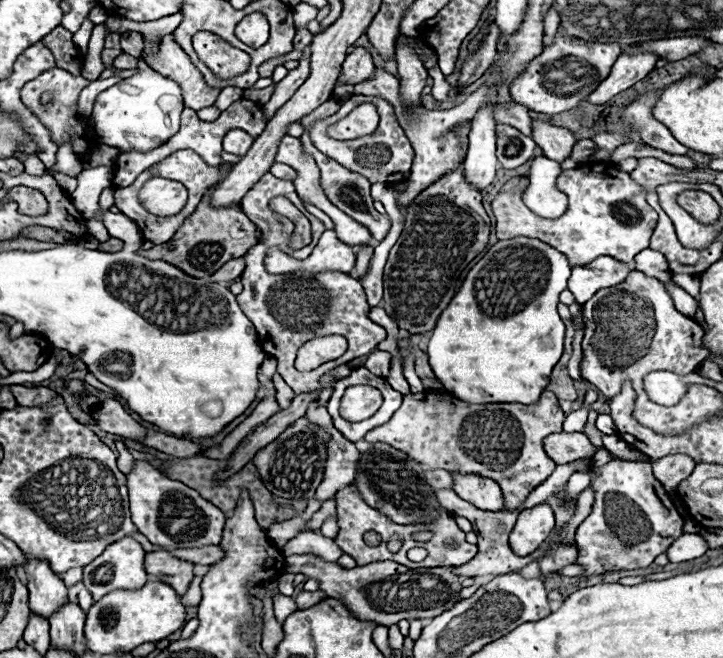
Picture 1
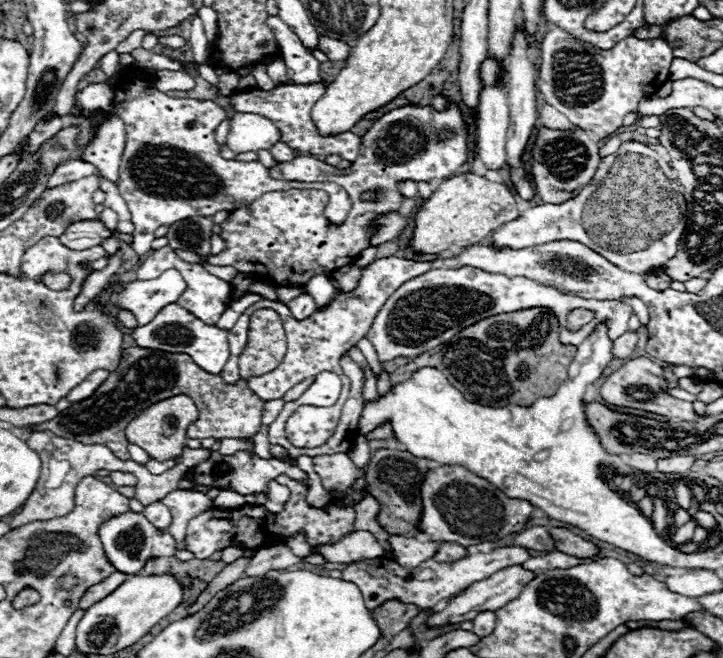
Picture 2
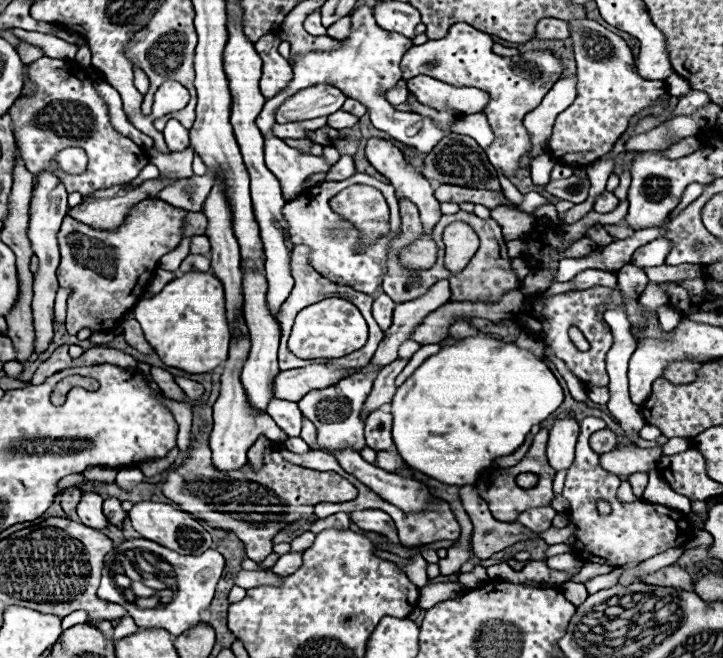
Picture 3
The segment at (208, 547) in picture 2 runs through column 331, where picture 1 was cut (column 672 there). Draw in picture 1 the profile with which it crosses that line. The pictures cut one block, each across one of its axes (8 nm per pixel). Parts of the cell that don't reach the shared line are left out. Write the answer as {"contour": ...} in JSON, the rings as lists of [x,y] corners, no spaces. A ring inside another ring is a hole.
{"contour":[[[614,458],[602,468],[590,468],[586,472],[594,472],[596,478],[590,480],[590,488],[594,490],[592,512],[576,532],[578,564],[586,568],[584,576],[646,568],[658,554],[668,550],[672,540],[682,536],[684,520],[670,498],[664,504],[656,494],[656,488],[662,488],[662,484],[654,478],[650,462]]]}

